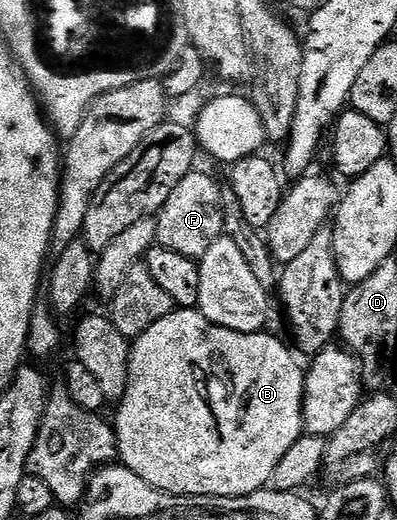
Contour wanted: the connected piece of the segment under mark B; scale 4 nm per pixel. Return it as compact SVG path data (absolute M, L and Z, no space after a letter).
M173 309L165 317L153 321L149 329L134 336L128 357L127 388L122 399L118 400L119 412L116 413L115 419L113 418L115 439L119 443L118 458L122 466L137 473L137 477L141 477L158 491L168 491L171 495L237 497L264 490L271 483L271 475L277 469L281 457L289 453L289 445L293 445L293 441L297 441L300 435L304 434L303 387L307 383L304 364L299 364L300 356L290 346L287 348L277 336L267 334L266 330L241 333L233 329L225 329L209 321L198 309Z

